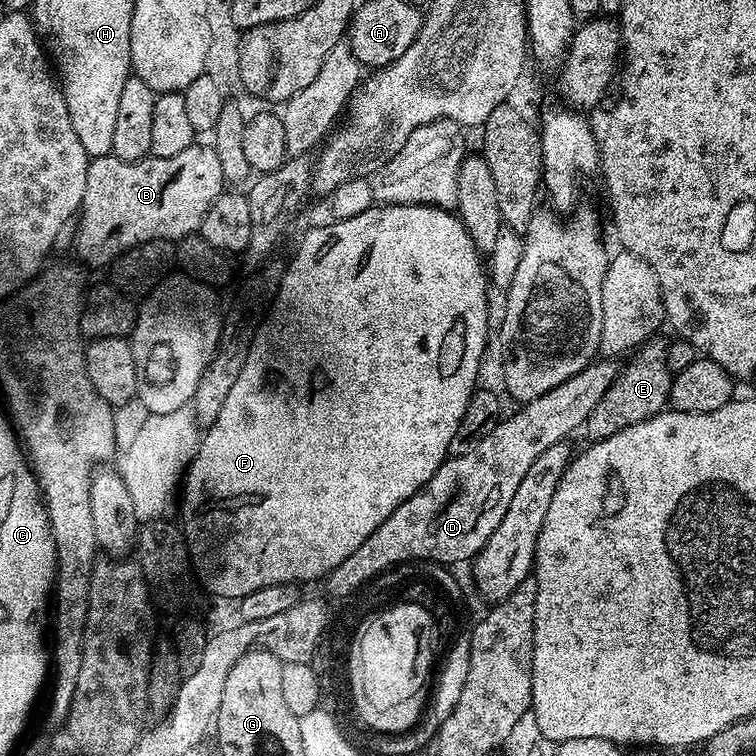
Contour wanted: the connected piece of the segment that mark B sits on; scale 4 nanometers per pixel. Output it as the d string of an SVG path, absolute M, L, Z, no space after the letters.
M194 143L182 150L182 154L174 154L170 158L151 154L143 160L123 160L111 154L91 157L86 174L86 190L78 213L80 225L76 228L77 250L92 264L108 264L130 249L147 244L149 240L180 242L185 236L199 233L200 224L206 218L210 206L226 188L218 154L215 148L204 144Z

